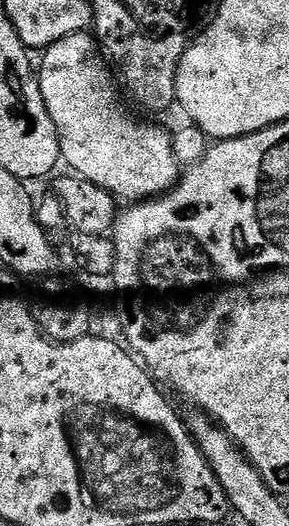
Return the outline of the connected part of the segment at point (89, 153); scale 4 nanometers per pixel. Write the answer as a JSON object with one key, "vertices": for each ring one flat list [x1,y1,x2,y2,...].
{"vertices":[[92,35,63,38,44,49,42,56,39,79,43,102,57,127,61,160,69,163,76,175,125,202,152,198,178,179,173,132,161,124,140,120,121,101,114,73,104,59,96,60,99,45]]}

